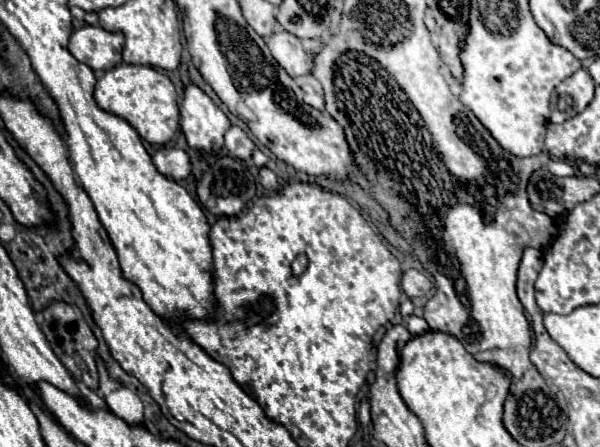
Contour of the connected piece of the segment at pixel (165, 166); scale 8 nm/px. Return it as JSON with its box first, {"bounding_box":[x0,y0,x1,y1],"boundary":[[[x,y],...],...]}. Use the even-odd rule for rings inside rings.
{"bounding_box":[153,147,191,179],"boundary":[[[161,147],[159,151],[155,151],[153,165],[157,167],[159,173],[163,173],[165,177],[173,177],[173,179],[185,179],[191,171],[189,155],[175,147]]]}

